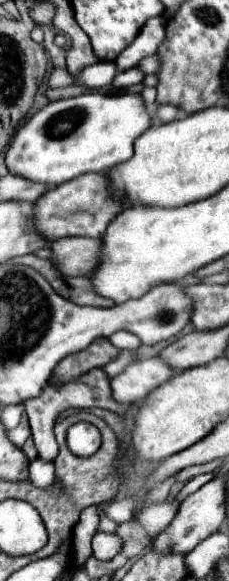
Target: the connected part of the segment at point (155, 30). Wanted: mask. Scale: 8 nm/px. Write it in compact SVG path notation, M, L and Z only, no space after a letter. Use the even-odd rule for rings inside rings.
M163 17L149 19L141 29L141 33L137 35L137 39L117 57L115 61L117 71L127 71L135 67L143 57L153 55L157 47L163 43L163 39L165 39L165 19Z

